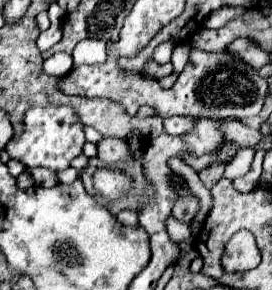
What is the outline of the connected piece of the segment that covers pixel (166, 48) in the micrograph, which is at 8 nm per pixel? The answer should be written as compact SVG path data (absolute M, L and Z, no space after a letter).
M167 41L167 43L163 43L155 49L153 59L155 59L157 65L165 65L165 63L171 61L171 53L173 53L173 41Z

